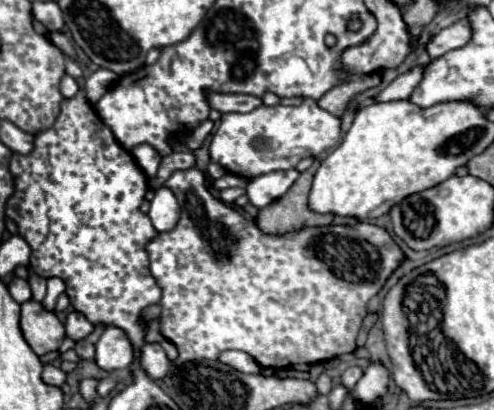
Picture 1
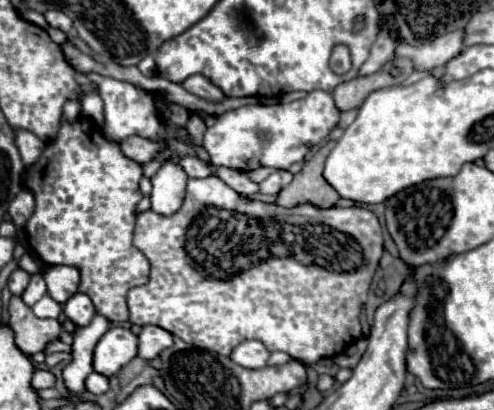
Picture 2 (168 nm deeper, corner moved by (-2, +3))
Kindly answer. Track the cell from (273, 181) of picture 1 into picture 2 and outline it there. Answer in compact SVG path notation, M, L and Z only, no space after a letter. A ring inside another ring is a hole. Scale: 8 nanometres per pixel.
M277 171L273 175L269 175L265 181L259 183L261 187L261 193L265 195L277 195L285 185L289 185L293 179L293 175L289 171Z

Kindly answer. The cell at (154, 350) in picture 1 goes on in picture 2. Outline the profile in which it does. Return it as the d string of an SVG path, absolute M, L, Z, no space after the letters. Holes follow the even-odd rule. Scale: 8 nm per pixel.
M145 325L139 333L139 357L141 359L155 359L161 355L163 349L171 347L173 335L163 331L157 325Z

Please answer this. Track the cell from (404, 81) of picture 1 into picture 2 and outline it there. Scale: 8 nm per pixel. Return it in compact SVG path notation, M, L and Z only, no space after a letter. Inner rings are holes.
M463 29L445 33L427 45L419 45L419 47L399 45L399 49L401 49L399 53L413 59L415 69L419 71L437 69L447 61L451 61L455 55L459 55L459 51L463 51Z

